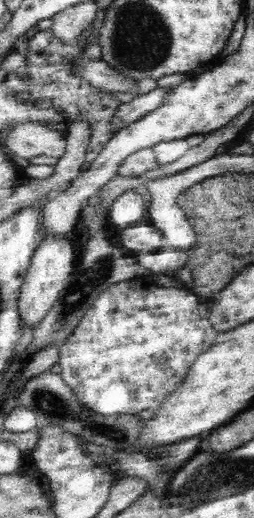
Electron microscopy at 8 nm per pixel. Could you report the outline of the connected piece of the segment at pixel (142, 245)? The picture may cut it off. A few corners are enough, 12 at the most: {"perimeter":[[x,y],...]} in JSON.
{"perimeter":[[148,221],[121,230],[123,248],[133,256],[163,246],[162,232]]}

